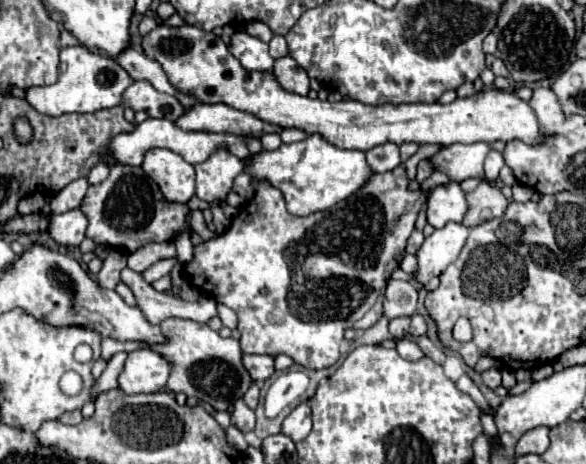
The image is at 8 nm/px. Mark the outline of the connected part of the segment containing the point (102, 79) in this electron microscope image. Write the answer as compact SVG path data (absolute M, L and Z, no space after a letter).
M66 46L60 50L60 76L52 86L32 86L26 90L26 100L40 114L62 116L66 112L96 112L102 108L112 108L122 102L122 92L134 80L126 70L110 56L100 52L90 52L84 46Z

